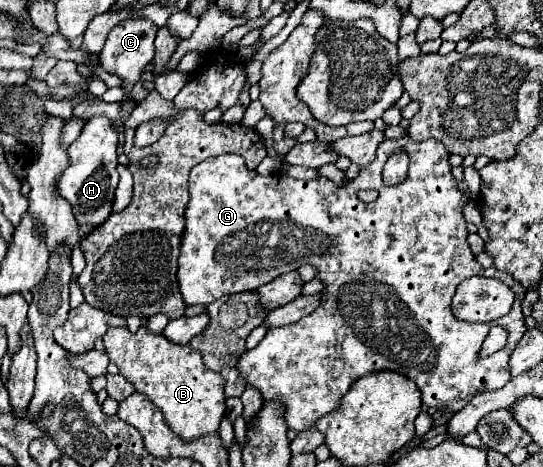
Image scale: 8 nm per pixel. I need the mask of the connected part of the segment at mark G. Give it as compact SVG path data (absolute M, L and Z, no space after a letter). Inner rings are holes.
M409 136L383 140L375 160L361 166L357 178L345 182L345 186L337 186L325 176L315 180L297 180L287 174L261 176L247 170L241 156L221 154L193 166L189 174L189 194L191 200L185 210L187 224L177 272L187 306L209 306L221 296L257 290L261 284L297 270L303 264L311 264L317 270L317 278L325 282L323 292L319 294L321 304L315 312L301 318L297 324L269 330L259 346L243 352L237 362L237 370L249 386L257 388L265 400L279 400L285 406L283 418L291 430L303 432L305 428L315 426L321 416L339 410L345 392L349 392L361 376L373 372L401 372L423 392L423 404L447 412L459 412L477 394L499 390L511 380L507 362L527 330L525 318L521 320L525 288L521 294L521 284L517 284L513 276L497 272L497 268L483 268L475 260L467 244L467 222L461 214L463 202L451 174L449 152L439 140L429 138L413 142ZM397 150L409 152L411 162L407 178L397 186L385 186L381 170L387 156ZM359 190L377 190L379 198L375 202L363 202L357 196ZM473 274L499 278L513 288L517 300L507 316L501 316L491 324L465 324L455 318L451 310L455 286ZM491 326L503 326L509 332L507 346L505 350L481 358L479 350Z

